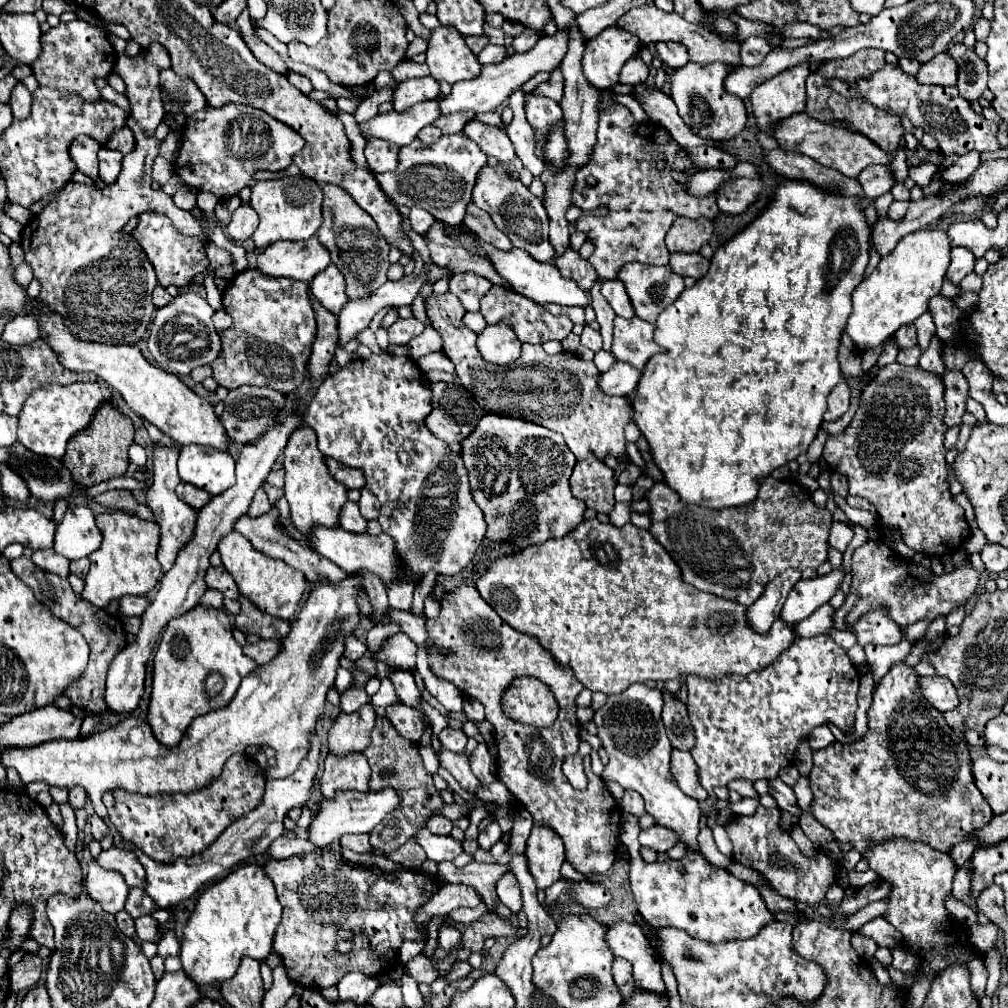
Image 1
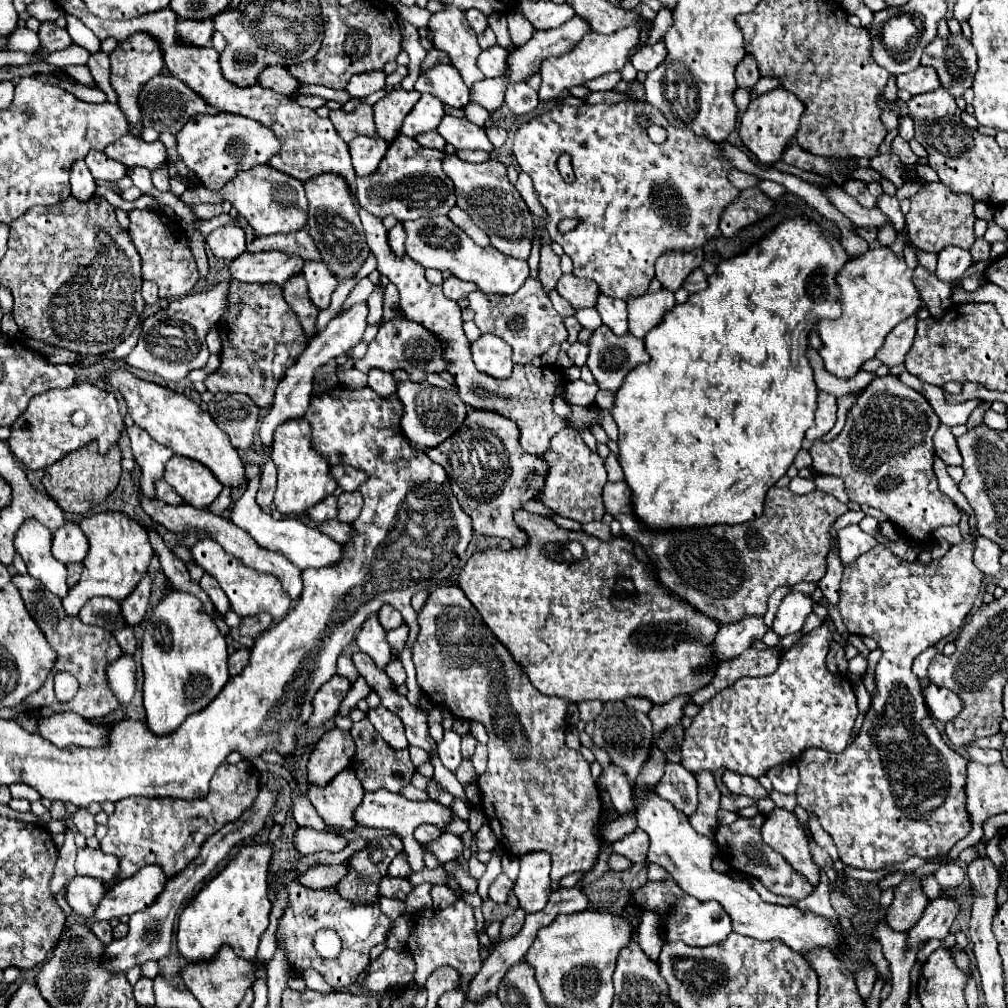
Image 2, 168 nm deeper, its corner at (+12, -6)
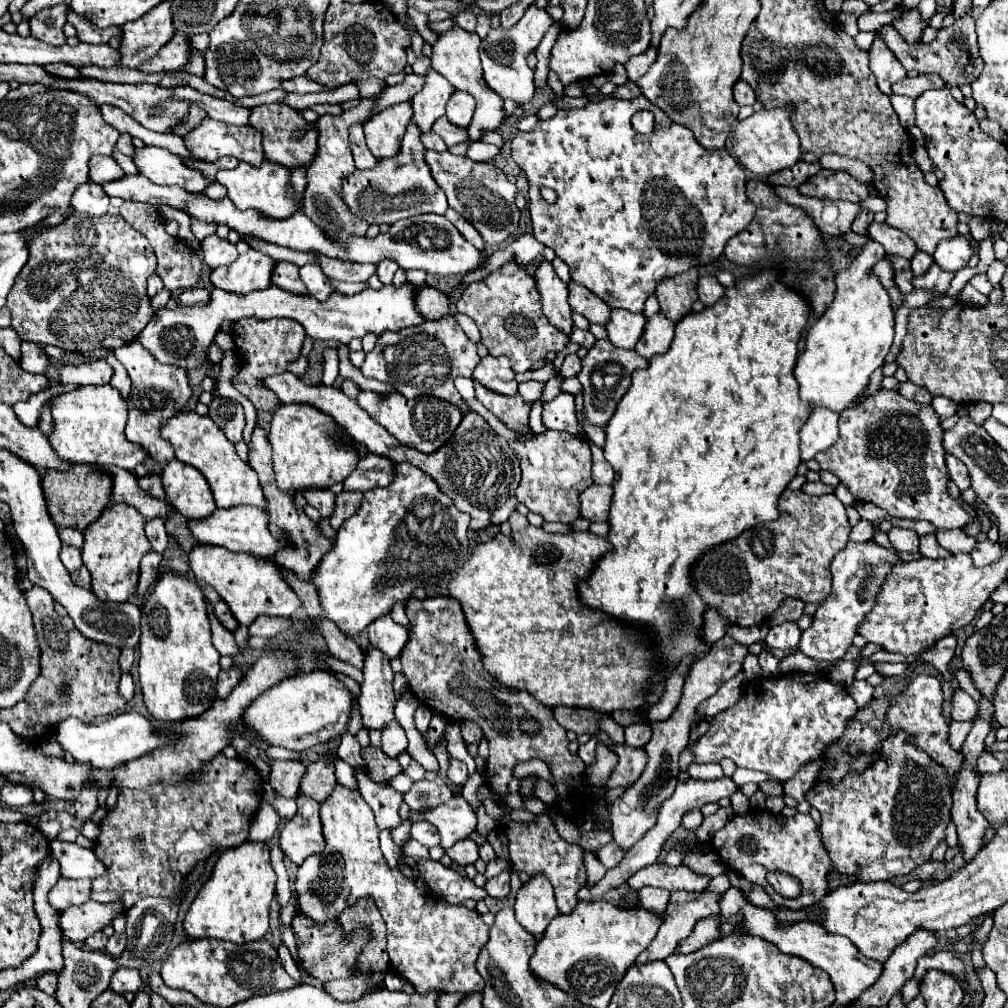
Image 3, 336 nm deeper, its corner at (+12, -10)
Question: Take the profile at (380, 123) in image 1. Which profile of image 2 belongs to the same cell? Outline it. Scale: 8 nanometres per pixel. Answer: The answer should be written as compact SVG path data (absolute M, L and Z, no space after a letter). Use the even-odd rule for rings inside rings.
M422 94L418 104L412 108L412 112L406 116L400 134L406 136L418 136L422 132L436 130L440 120L444 118L444 102L432 94Z

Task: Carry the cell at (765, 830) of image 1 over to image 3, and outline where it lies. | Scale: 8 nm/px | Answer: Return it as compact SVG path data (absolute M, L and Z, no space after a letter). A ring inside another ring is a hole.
M750 810L746 816L734 816L722 830L718 830L712 838L712 848L726 868L738 872L748 882L762 886L778 906L800 910L804 906L812 906L828 892L826 874L832 868L832 862L810 814L796 814L786 820L768 810ZM780 824L784 824L784 828ZM768 872L788 872L798 878L802 894L798 898L780 896L766 880Z

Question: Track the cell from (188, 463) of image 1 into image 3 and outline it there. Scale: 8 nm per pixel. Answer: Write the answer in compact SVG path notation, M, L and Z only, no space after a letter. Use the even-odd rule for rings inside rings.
M172 460L162 472L166 498L186 518L208 518L216 510L212 490L206 478L190 464Z

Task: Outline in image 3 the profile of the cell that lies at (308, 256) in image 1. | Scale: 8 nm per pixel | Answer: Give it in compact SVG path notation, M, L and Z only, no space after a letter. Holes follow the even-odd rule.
M248 250L234 264L214 268L210 280L216 288L234 294L248 294L254 290L266 290L272 284L272 270L276 260L258 252Z

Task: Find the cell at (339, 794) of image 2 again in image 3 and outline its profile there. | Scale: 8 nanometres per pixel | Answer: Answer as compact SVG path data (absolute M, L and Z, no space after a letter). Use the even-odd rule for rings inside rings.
M336 786L330 798L320 804L320 818L322 818L322 834L326 838L326 848L312 858L306 858L304 864L298 868L296 876L296 894L300 896L300 912L314 918L316 922L326 922L330 918L338 918L338 914L354 904L362 896L372 896L376 906L386 922L388 932L388 954L390 964L396 972L400 972L418 994L428 992L482 992L484 980L476 970L478 950L488 940L488 926L482 922L476 910L468 910L464 904L448 904L434 896L424 896L414 888L414 880L402 876L398 868L390 870L378 844L378 828L374 822L372 808L364 802L358 790L346 790L344 786Z

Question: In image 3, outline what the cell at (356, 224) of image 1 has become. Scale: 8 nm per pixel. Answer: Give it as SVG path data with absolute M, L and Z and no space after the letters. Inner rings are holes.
M378 94L368 96L368 98L360 98L360 104L346 110L344 114L338 116L320 116L320 120L316 122L316 128L320 130L320 152L318 158L308 166L306 170L306 190L304 190L304 198L302 198L302 212L332 240L332 242L348 242L352 236L364 236L368 230L368 222L364 222L362 218L358 218L356 214L350 214L350 208L346 206L344 198L342 198L342 182L344 176L352 174L356 170L354 160L352 160L352 152L348 146L348 128L354 124L364 124L372 118L372 112L376 108L378 102Z

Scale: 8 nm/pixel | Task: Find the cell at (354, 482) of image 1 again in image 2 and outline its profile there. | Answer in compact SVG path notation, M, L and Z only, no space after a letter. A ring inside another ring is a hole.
M334 466L332 474L334 474L338 486L342 486L342 490L346 490L346 492L354 492L366 480L366 472L358 470L354 466Z

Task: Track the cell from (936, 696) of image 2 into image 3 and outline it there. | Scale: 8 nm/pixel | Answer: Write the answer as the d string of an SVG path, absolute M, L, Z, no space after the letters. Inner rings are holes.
M962 688L954 690L954 694L952 694L952 712L950 712L952 720L972 720L976 710L978 710L976 702Z

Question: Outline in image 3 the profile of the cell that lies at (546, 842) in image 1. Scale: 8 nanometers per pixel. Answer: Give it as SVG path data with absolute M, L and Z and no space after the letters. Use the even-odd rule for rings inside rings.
M542 874L530 876L526 884L516 894L516 920L536 938L544 934L550 920L558 914L554 890L550 886L550 880Z

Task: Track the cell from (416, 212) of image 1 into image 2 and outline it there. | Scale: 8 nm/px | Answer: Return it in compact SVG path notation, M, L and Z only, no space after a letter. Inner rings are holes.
M396 224L388 232L388 246L394 254L398 254L398 256L404 254L404 228L402 228L402 224Z

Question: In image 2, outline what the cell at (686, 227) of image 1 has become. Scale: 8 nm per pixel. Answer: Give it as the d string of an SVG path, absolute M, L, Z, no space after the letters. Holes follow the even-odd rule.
M702 250L666 252L656 262L656 278L658 278L658 282L662 282L664 290L676 292L676 290L682 288L686 274L700 268L702 260L704 260Z

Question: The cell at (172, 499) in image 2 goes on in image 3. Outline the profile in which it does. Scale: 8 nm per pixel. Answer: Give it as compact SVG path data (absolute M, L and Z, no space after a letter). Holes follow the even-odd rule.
M158 474L138 478L138 486L140 486L146 494L150 494L150 496L154 496L154 498L160 498L160 500L162 500L162 498L166 498L164 488L162 488L162 480L160 480L160 476L158 476Z

